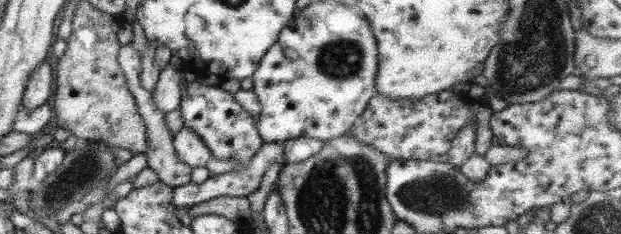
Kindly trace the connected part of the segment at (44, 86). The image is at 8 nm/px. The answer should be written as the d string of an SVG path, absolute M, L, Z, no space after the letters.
M48 57L40 62L40 65L37 65L29 73L27 82L25 83L25 88L23 89L23 94L20 100L20 104L25 108L34 109L37 108L40 104L43 104L49 94L51 94L51 66L47 61Z

